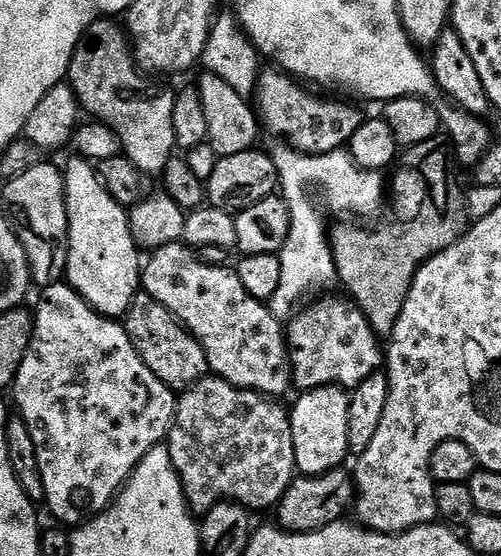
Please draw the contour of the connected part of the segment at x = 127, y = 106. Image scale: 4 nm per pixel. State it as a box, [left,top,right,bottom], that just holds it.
[66,18,176,178]

